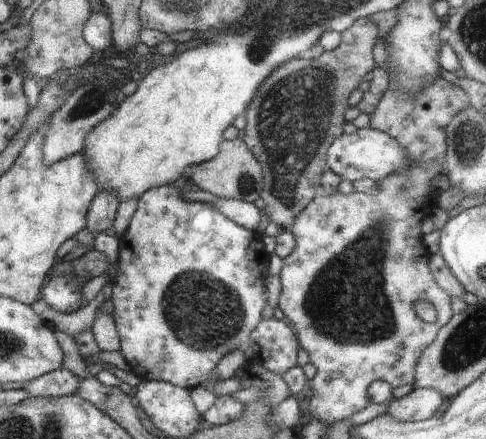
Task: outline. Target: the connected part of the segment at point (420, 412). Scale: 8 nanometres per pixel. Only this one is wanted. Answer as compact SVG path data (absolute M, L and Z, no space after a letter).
M432 388L414 389L400 399L391 398L387 413L403 422L419 422L434 417L444 404L442 393Z

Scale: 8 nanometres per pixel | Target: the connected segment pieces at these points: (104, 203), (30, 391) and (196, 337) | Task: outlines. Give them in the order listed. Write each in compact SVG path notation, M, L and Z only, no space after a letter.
M100 189L87 216L87 229L93 234L105 232L113 225L119 208L119 199L114 193Z
M59 369L26 382L23 390L29 397L62 397L75 395L80 378L65 369Z
M169 185L153 187L137 200L137 210L126 233L119 238L119 272L113 280L112 306L114 323L119 335L119 348L122 351L130 372L143 380L165 381L181 388L192 390L210 380L210 374L218 367L229 353L245 348L250 344L251 336L262 323L262 314L266 308L264 282L268 274L268 254L262 246L262 240L256 238L254 231L230 221L222 212L214 209L212 204L188 202L182 192Z

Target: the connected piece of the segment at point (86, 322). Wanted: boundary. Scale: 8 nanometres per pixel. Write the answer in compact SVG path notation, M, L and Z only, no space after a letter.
M98 290L96 295L90 298L89 304L78 311L66 314L52 310L43 299L31 305L36 315L53 330L58 330L64 334L75 337L84 332L91 332L94 320L96 319L96 311L105 302L103 293Z

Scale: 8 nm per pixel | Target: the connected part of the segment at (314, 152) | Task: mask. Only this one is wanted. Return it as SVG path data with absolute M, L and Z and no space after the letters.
M369 17L358 20L347 31L341 33L341 44L334 51L324 51L314 60L292 60L292 64L284 64L276 76L270 76L261 85L254 102L246 112L247 126L244 141L247 148L259 160L264 170L264 206L270 221L275 222L282 230L290 230L294 219L316 200L320 192L321 179L327 166L327 151L340 136L344 136L344 124L348 124L348 99L366 75L373 72L374 46L377 43L378 28Z

